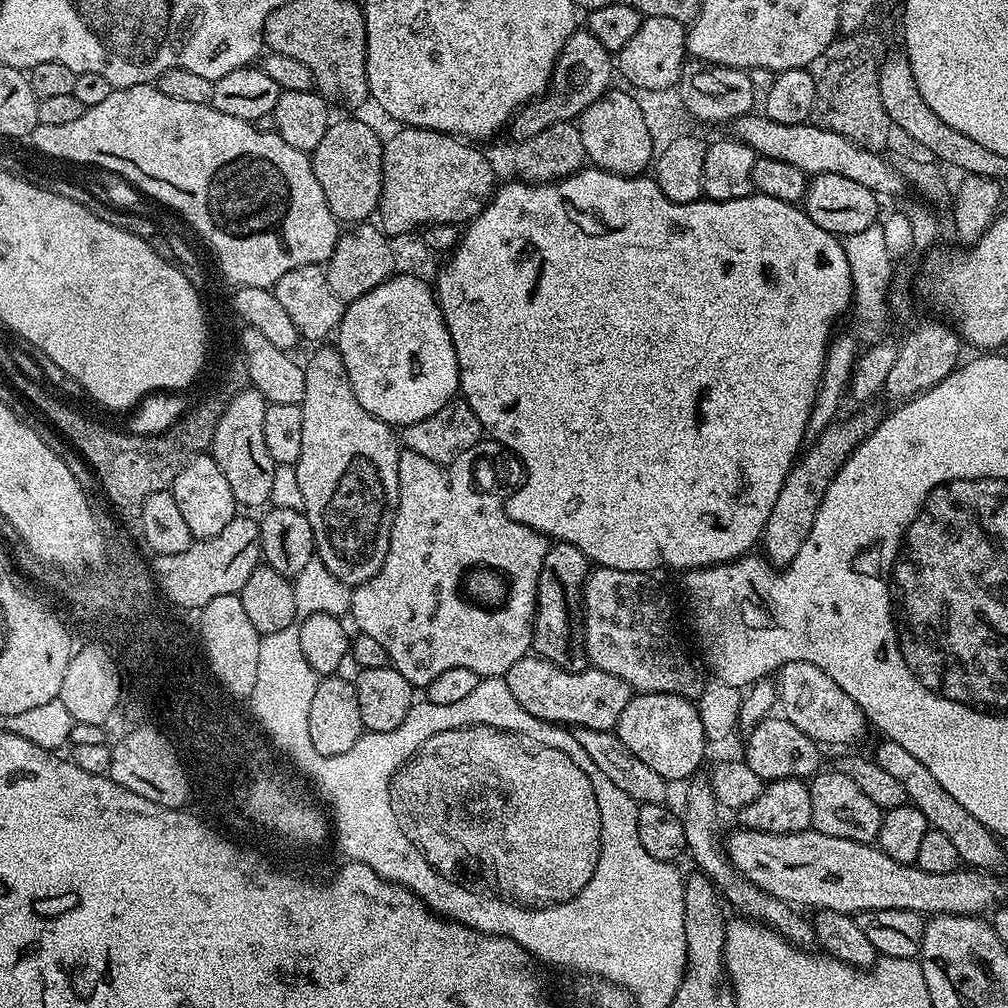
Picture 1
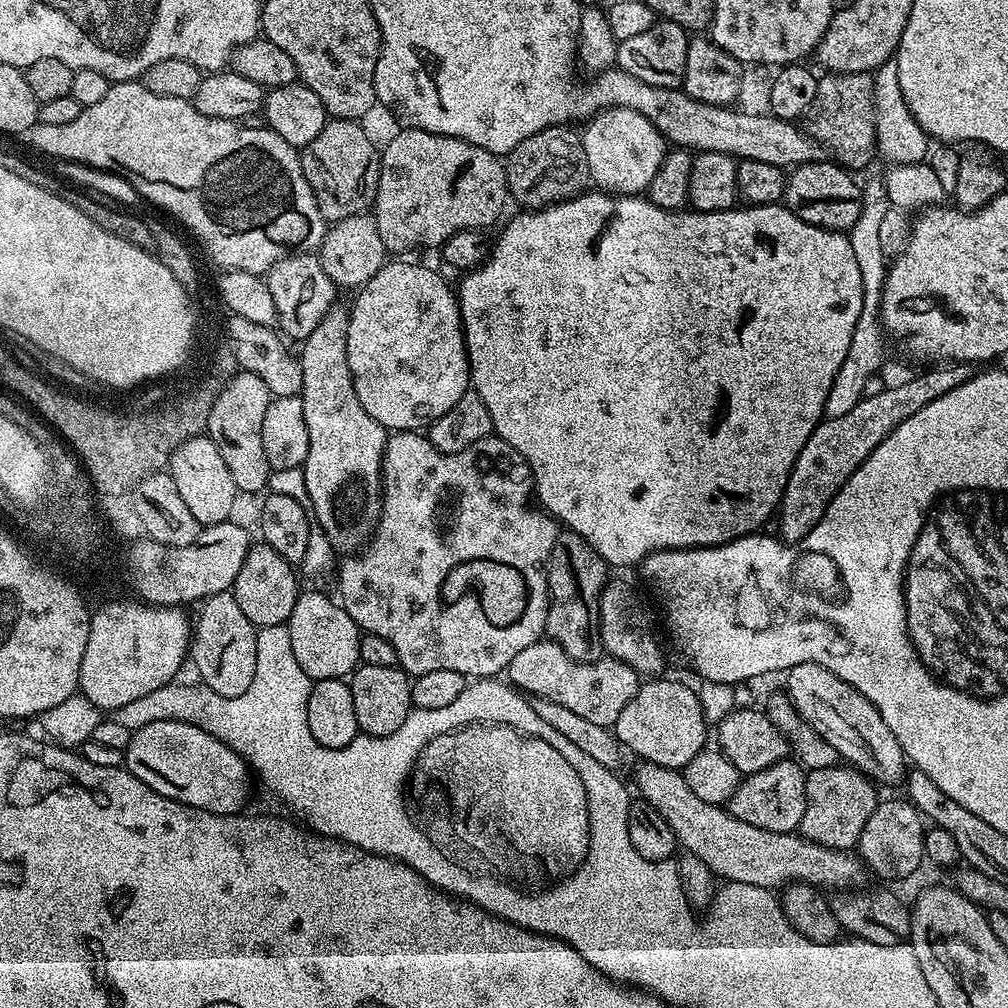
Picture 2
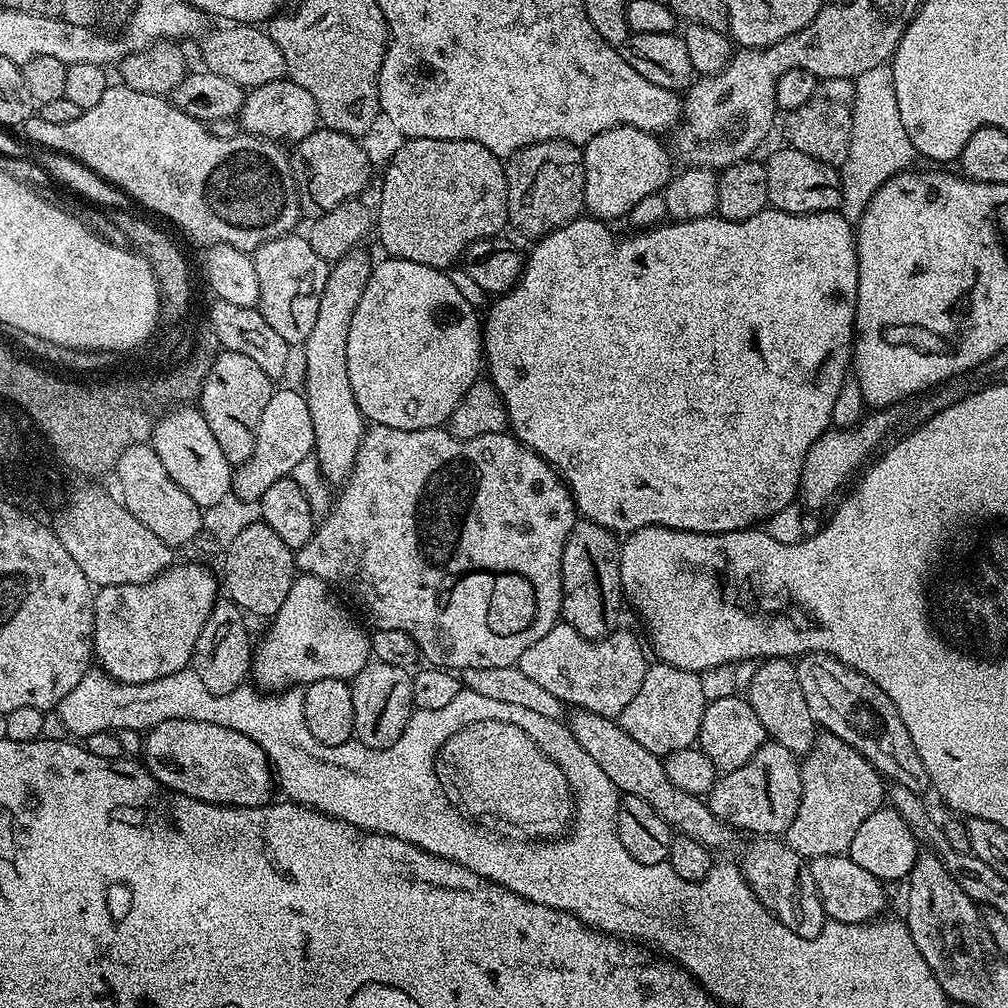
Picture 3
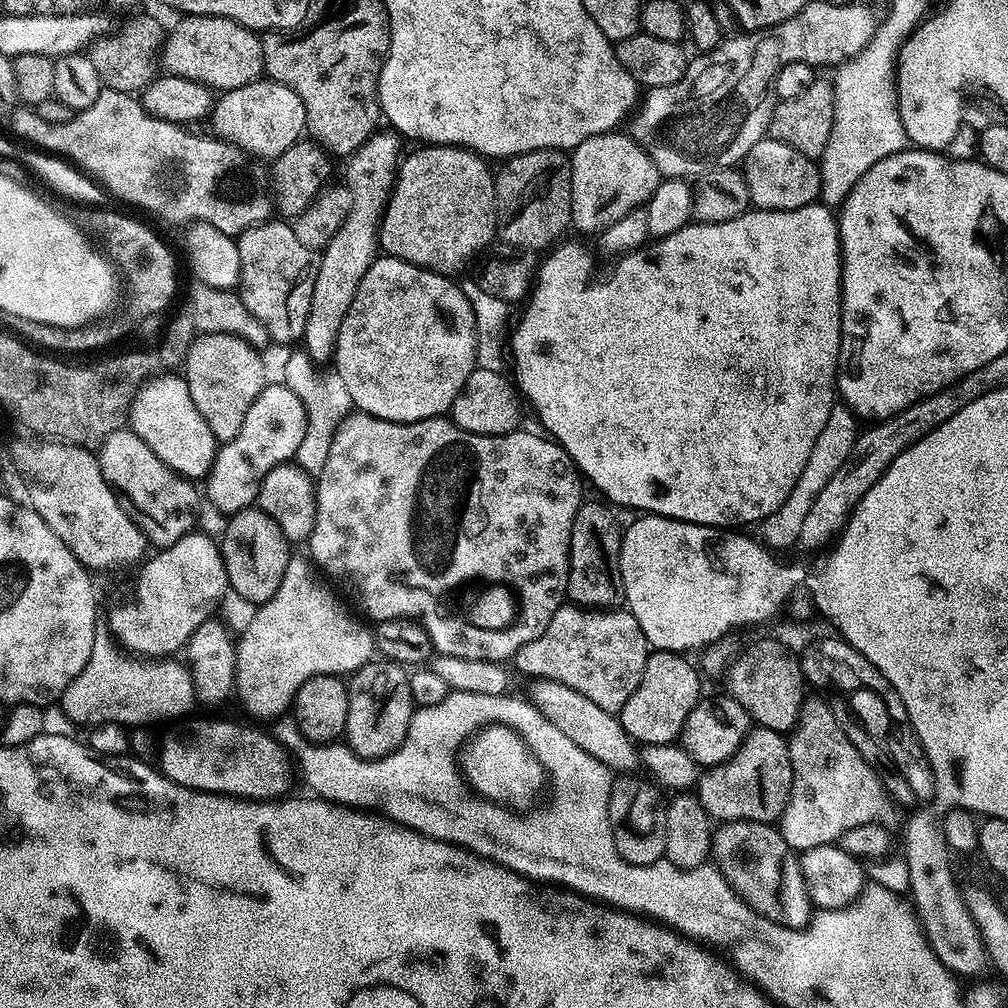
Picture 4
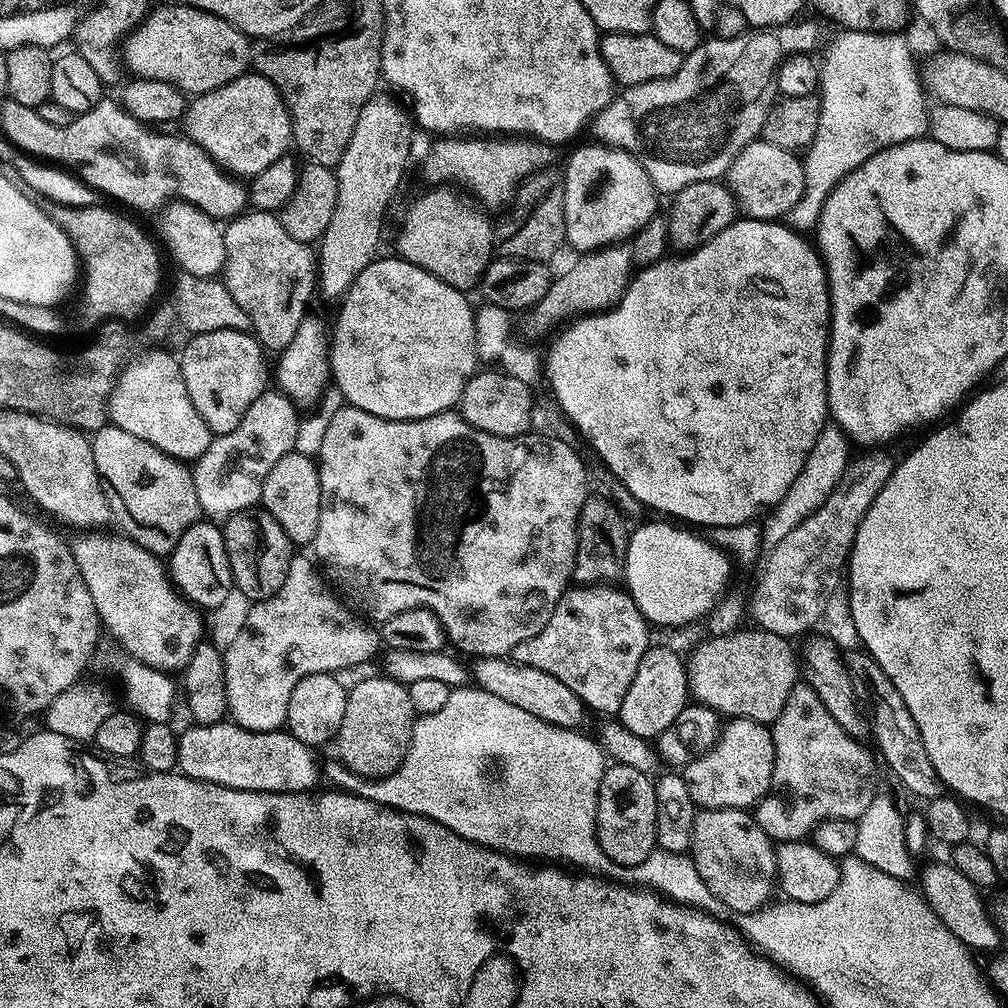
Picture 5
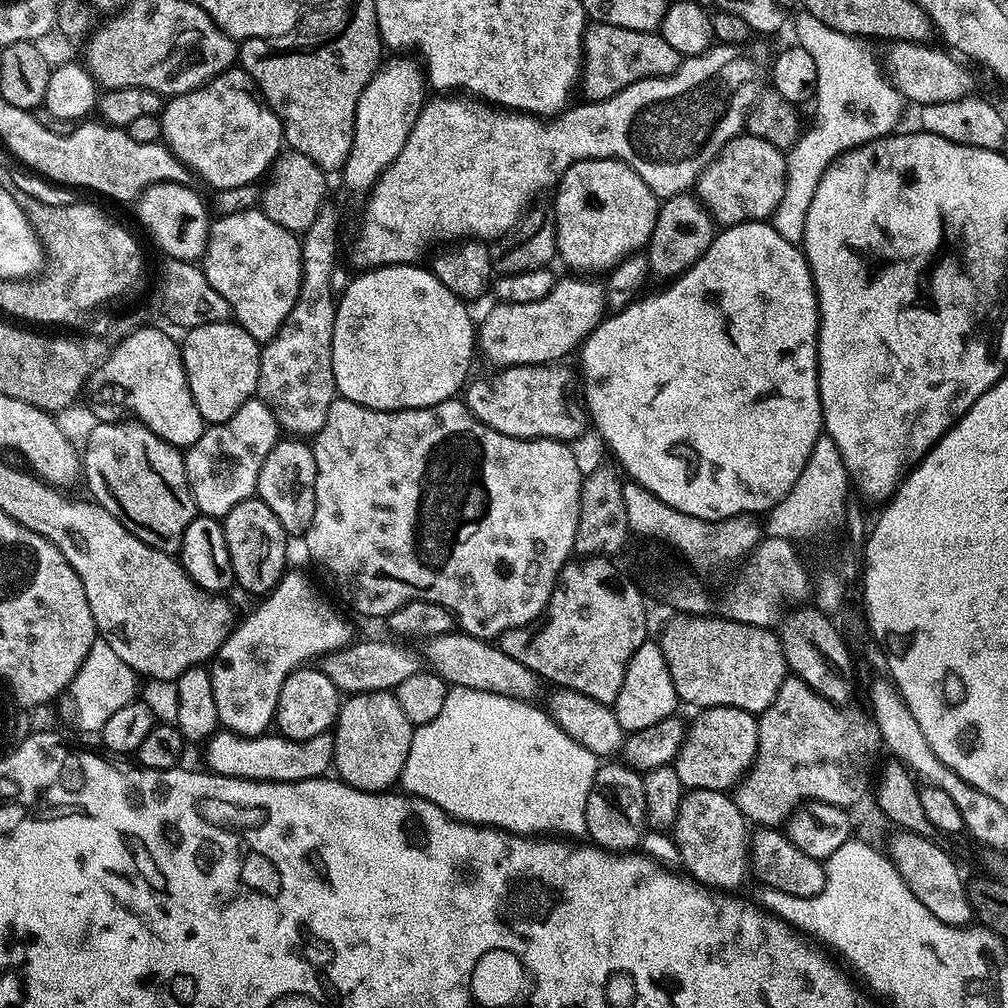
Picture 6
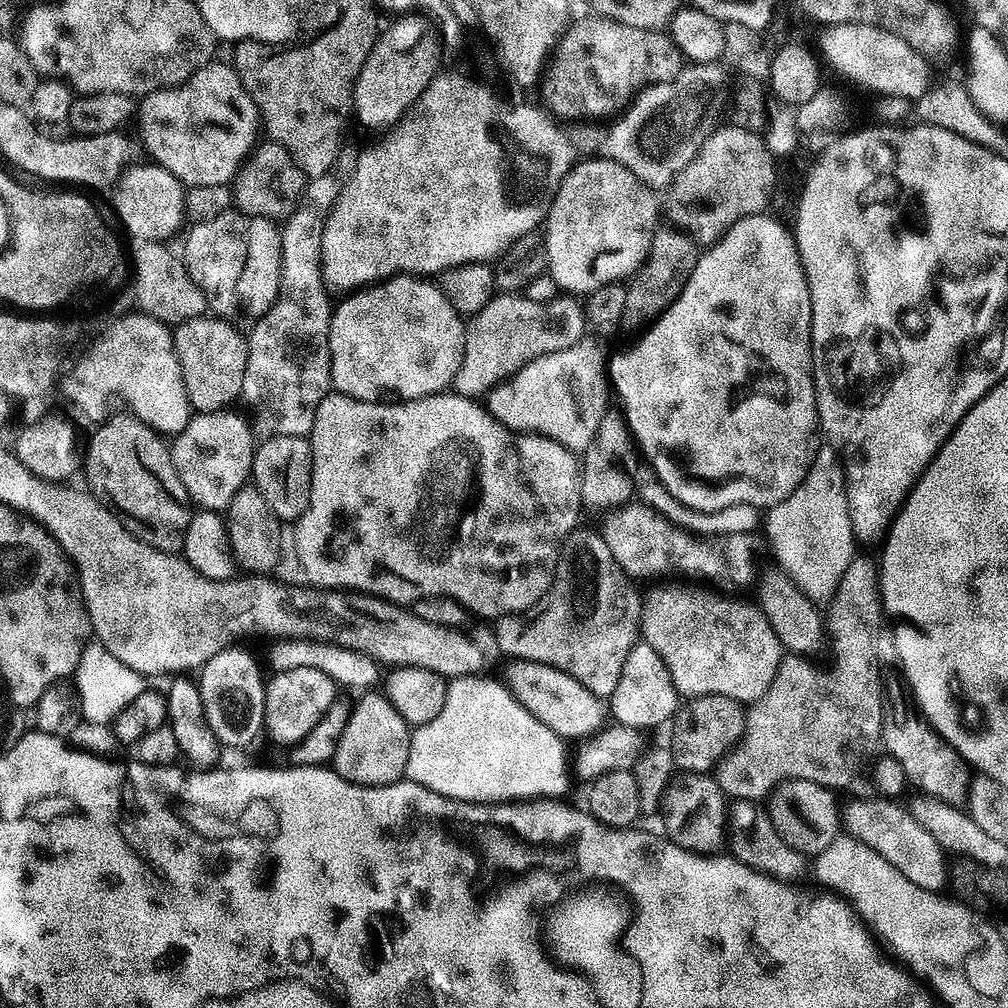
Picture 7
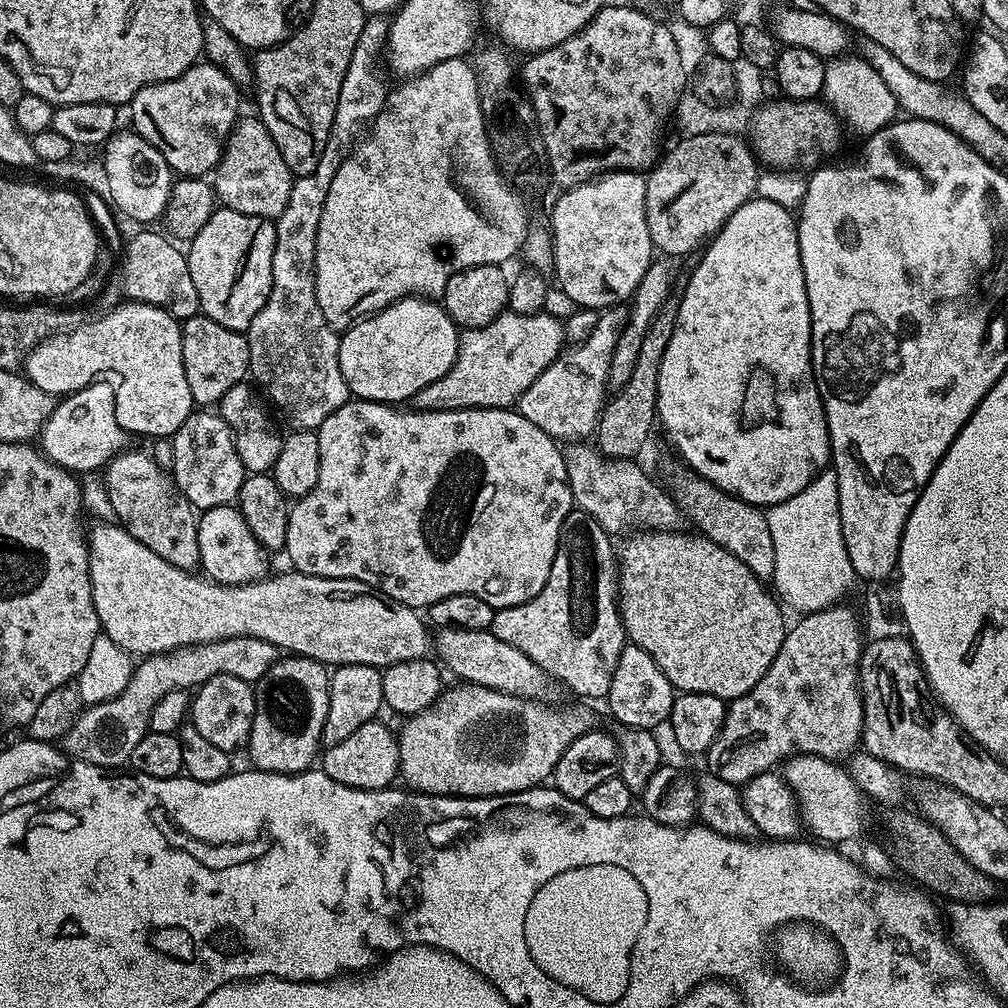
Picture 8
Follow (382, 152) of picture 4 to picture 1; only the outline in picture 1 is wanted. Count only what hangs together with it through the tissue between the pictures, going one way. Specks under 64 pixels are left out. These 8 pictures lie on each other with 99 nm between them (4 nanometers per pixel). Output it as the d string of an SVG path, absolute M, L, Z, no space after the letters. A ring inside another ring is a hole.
M328 346L317 347L320 349L308 361L303 361L302 364L304 370L304 403L300 405L302 410L302 454L296 459L294 467L296 469L298 487L302 492L302 498L299 503L302 505L302 511L307 516L310 526L314 530L316 556L324 563L326 570L330 570L330 574L334 574L334 578L338 578L346 585L355 586L357 584L365 584L367 580L374 578L374 574L378 574L378 570L388 553L390 534L392 533L392 519L396 513L396 503L400 497L400 487L398 486L400 452L398 451L397 437L396 440L392 437L393 429L378 418L374 418L374 414L367 412L362 406L362 402L358 402L354 390L350 386L350 378L346 374L346 366L342 362L342 354L335 347L324 347Z

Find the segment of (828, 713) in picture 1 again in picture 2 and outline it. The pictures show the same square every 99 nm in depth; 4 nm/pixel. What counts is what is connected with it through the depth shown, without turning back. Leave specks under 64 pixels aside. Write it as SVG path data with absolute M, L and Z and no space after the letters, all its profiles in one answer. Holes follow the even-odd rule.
M817 664L794 666L788 669L786 679L788 679L786 695L792 699L793 706L800 711L800 717L803 720L807 720L813 726L819 725L821 723L819 721L820 704L825 704L872 751L872 756L880 763L886 779L901 781L905 777L906 757L902 746L898 738L890 734L890 726L882 722L882 714L874 706L874 702L870 702L870 698L866 698L858 690L854 690L854 686L842 682L842 678L838 678L830 670Z

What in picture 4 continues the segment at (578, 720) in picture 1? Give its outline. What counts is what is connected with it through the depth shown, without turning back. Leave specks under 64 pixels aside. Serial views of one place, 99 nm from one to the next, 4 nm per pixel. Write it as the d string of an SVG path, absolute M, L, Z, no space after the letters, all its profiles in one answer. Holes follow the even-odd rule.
M561 604L550 618L550 626L534 642L526 642L517 650L514 665L527 678L562 682L562 686L570 686L570 690L578 690L578 694L602 706L602 710L618 714L642 682L650 646L631 612L616 611Z

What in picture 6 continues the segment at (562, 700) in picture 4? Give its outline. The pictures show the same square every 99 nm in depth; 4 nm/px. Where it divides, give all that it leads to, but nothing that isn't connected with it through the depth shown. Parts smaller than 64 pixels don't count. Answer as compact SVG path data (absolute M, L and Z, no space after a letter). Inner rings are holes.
M457 630L431 637L427 644L431 671L436 672L450 686L502 694L525 702L533 699L532 695L536 692L536 684L538 685L537 676L529 668L522 666L522 662L514 662L514 658L510 658L510 654L503 652L495 643Z

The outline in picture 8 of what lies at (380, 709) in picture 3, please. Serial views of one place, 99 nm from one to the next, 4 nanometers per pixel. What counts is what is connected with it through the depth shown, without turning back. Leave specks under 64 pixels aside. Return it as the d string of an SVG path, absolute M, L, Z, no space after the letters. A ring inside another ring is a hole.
M379 719L366 722L350 734L338 746L323 753L322 771L334 782L347 788L361 788L367 792L378 792L397 783L400 776L400 741L395 731L391 732Z

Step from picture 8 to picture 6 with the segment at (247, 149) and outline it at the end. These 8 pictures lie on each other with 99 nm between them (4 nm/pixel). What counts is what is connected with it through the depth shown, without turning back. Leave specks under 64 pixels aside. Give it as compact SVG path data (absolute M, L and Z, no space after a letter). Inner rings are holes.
M284 150L273 161L266 176L267 180L268 185L263 185L260 193L259 211L264 212L266 218L278 222L278 226L286 230L297 234L304 233L325 203L324 195L328 192L328 184L324 181L327 180L326 173L314 162L310 162L306 154Z

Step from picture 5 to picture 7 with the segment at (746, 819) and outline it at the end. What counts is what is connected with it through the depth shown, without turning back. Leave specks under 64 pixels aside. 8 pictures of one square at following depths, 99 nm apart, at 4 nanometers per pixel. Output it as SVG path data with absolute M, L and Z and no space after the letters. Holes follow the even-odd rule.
M680 772L673 775L664 792L663 835L691 852L712 854L726 840L726 797L715 775L702 772Z

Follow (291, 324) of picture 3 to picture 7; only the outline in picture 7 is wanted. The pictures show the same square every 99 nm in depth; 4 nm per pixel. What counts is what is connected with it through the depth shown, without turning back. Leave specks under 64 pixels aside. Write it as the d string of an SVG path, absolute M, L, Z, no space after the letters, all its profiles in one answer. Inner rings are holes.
M229 210L218 214L218 218L201 220L191 225L192 233L184 244L182 259L188 266L190 278L204 291L209 309L217 317L229 322L255 322L270 310L270 306L280 293L280 263L282 246L280 228L261 216L247 216L239 210Z

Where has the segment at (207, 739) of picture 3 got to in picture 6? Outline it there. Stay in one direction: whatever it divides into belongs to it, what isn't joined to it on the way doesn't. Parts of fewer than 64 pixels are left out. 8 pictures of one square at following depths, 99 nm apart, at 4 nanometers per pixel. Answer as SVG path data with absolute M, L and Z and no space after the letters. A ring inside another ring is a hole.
M227 730L217 731L207 741L204 760L217 776L237 776L243 780L269 780L270 782L302 782L319 780L333 767L334 735L331 731L305 740L286 740L276 734L238 736Z

